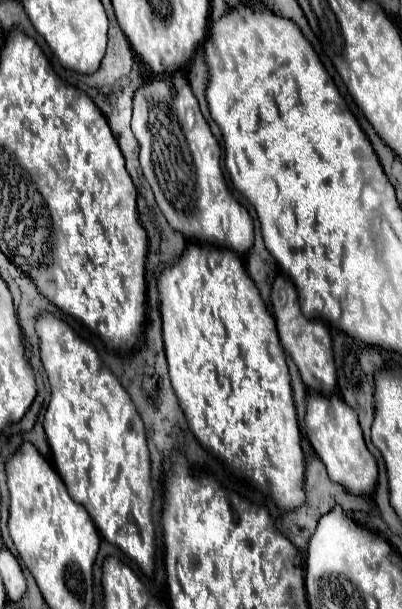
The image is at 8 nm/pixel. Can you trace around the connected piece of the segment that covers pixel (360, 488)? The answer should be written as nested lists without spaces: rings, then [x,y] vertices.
[[[310,394],[308,406],[306,406],[306,434],[308,440],[318,454],[318,458],[324,462],[330,480],[338,482],[346,488],[346,492],[362,496],[372,494],[378,484],[378,466],[376,458],[366,448],[362,428],[358,424],[358,416],[354,410],[338,396],[322,396],[322,394]]]

